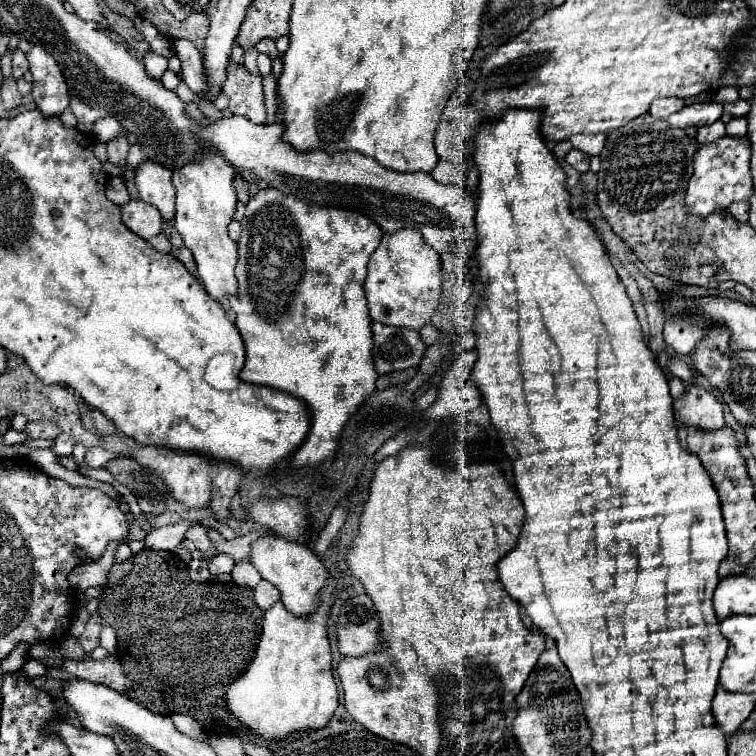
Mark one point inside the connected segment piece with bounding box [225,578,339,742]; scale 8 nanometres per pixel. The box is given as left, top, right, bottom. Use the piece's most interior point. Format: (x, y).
(290, 687)

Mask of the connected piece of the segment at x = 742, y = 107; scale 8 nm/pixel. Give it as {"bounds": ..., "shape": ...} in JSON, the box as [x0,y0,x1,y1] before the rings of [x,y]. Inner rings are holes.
{"bounds":[725,100,749,118],"shape":[[[737,100],[737,102],[733,102],[733,104],[727,104],[725,110],[727,110],[733,118],[741,118],[741,116],[745,116],[745,114],[749,112],[749,102],[747,102],[747,100]]]}

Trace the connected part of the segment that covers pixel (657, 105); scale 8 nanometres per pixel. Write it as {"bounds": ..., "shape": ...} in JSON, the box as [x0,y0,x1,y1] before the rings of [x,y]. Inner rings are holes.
{"bounds":[649,98,685,118],"shape":[[[657,98],[657,100],[653,100],[653,104],[649,108],[649,114],[653,118],[667,118],[673,112],[681,110],[683,106],[685,106],[685,102],[681,98]]]}

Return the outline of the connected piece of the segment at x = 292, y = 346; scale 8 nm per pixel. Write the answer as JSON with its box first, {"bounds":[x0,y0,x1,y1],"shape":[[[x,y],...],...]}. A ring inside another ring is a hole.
{"bounds":[227,188,381,468],"shape":[[[267,188],[267,190],[259,190],[245,206],[245,218],[241,220],[241,238],[237,242],[239,246],[239,262],[235,268],[235,276],[239,282],[237,288],[237,296],[227,298],[231,310],[235,312],[235,324],[243,336],[245,342],[245,350],[247,350],[247,360],[245,366],[241,370],[241,380],[243,382],[251,382],[251,384],[261,384],[261,386],[271,386],[283,392],[289,392],[301,400],[307,402],[309,410],[311,410],[311,430],[307,440],[303,442],[303,446],[293,454],[291,458],[291,468],[301,468],[301,466],[319,466],[323,460],[333,458],[337,452],[337,442],[335,436],[339,436],[339,432],[343,430],[343,426],[347,424],[347,420],[357,412],[357,408],[365,402],[365,398],[369,394],[375,392],[375,382],[377,382],[377,372],[371,360],[371,348],[373,348],[373,340],[371,340],[371,318],[367,312],[367,300],[363,296],[363,280],[367,276],[367,260],[369,256],[375,252],[375,248],[381,242],[381,228],[369,220],[363,214],[345,210],[345,208],[335,208],[335,206],[319,206],[319,204],[307,204],[301,202],[299,198],[289,198],[285,194],[281,194],[279,190]]]}

